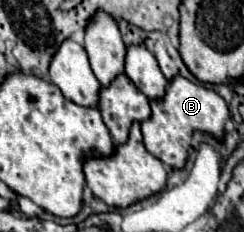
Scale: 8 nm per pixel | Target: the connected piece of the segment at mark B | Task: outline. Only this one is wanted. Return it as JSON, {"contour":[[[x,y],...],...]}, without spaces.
{"contour":[[[182,76],[172,78],[172,82],[168,82],[164,98],[150,100],[150,108],[152,108],[152,116],[142,122],[144,146],[148,148],[150,154],[154,154],[158,160],[168,164],[170,168],[182,168],[186,164],[190,138],[196,130],[222,138],[224,122],[228,120],[228,106],[218,92],[200,84],[194,84]]]}

